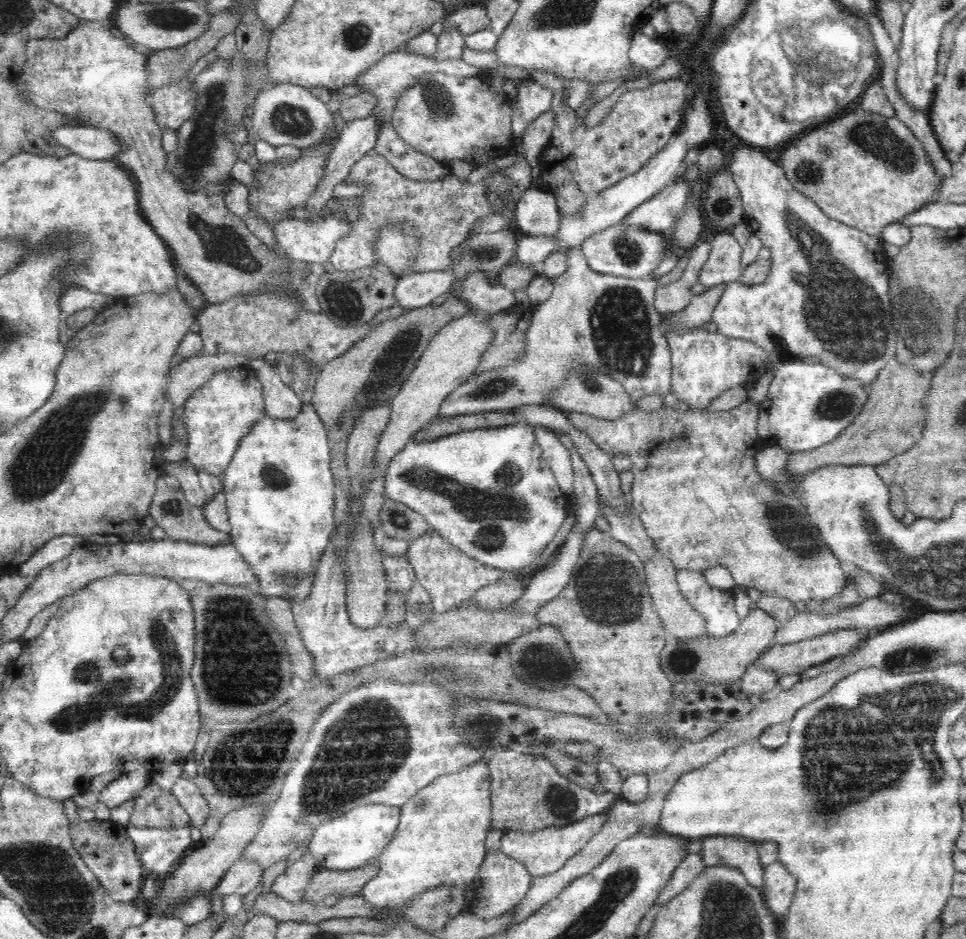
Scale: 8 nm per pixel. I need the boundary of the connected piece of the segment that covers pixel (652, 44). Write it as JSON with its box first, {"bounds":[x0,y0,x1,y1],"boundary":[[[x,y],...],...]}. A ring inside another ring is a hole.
{"bounds":[628,31,669,74],"boundary":[[[641,31],[632,34],[628,56],[640,71],[644,71],[644,74],[649,74],[662,66],[669,58],[668,54],[669,51],[662,40],[647,37]]]}

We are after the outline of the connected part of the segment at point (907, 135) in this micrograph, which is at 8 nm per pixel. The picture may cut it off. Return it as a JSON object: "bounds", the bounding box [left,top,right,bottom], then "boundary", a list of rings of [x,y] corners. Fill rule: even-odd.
{"bounds":[778,108,939,241],"boundary":[[[859,108],[837,114],[824,126],[802,131],[782,147],[778,163],[794,188],[814,201],[826,216],[882,241],[881,232],[885,226],[932,202],[939,180],[922,143],[898,117],[888,118]]]}

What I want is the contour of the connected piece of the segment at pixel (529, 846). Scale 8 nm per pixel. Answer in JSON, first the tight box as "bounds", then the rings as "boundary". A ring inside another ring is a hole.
{"bounds":[500,812,609,878],"boundary":[[[606,812],[570,823],[568,826],[560,828],[550,826],[544,828],[544,830],[536,830],[532,834],[525,834],[525,832],[520,832],[519,830],[506,829],[503,832],[502,840],[500,840],[500,849],[510,858],[521,862],[533,878],[539,878],[560,870],[566,864],[566,861],[571,856],[578,854],[592,836],[598,834],[604,824],[608,822],[609,814]]]}

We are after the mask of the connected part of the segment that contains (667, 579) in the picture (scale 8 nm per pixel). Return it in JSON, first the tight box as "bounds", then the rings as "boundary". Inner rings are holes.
{"bounds":[642,551,707,640],"boundary":[[[659,551],[653,557],[644,557],[642,561],[654,608],[669,631],[682,640],[707,636],[704,617],[695,612],[687,597],[680,592],[676,582],[677,569],[673,562]]]}

